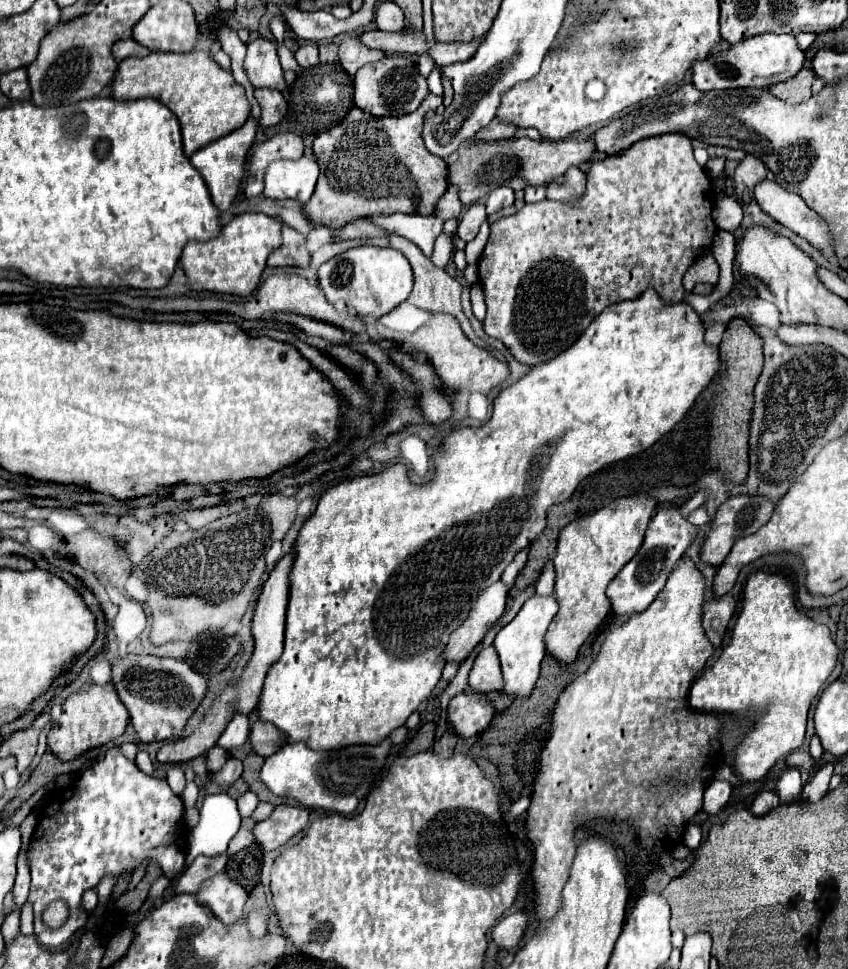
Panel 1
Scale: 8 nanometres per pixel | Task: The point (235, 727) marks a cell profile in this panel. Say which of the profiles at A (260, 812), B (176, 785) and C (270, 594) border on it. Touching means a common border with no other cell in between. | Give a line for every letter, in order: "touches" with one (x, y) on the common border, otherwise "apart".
A: apart
B: apart
C: touches (230, 721)

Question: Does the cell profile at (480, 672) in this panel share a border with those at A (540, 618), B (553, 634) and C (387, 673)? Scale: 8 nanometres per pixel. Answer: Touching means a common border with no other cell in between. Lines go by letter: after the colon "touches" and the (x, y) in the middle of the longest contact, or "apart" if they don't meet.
A: touches (500, 666)
B: apart
C: apart

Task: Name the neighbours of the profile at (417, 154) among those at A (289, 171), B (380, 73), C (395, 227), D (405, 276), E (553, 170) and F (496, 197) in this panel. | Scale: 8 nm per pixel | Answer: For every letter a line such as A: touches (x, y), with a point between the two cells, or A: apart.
A: touches (316, 180)
B: touches (391, 116)
C: touches (401, 213)
D: apart
E: touches (447, 172)
F: apart

